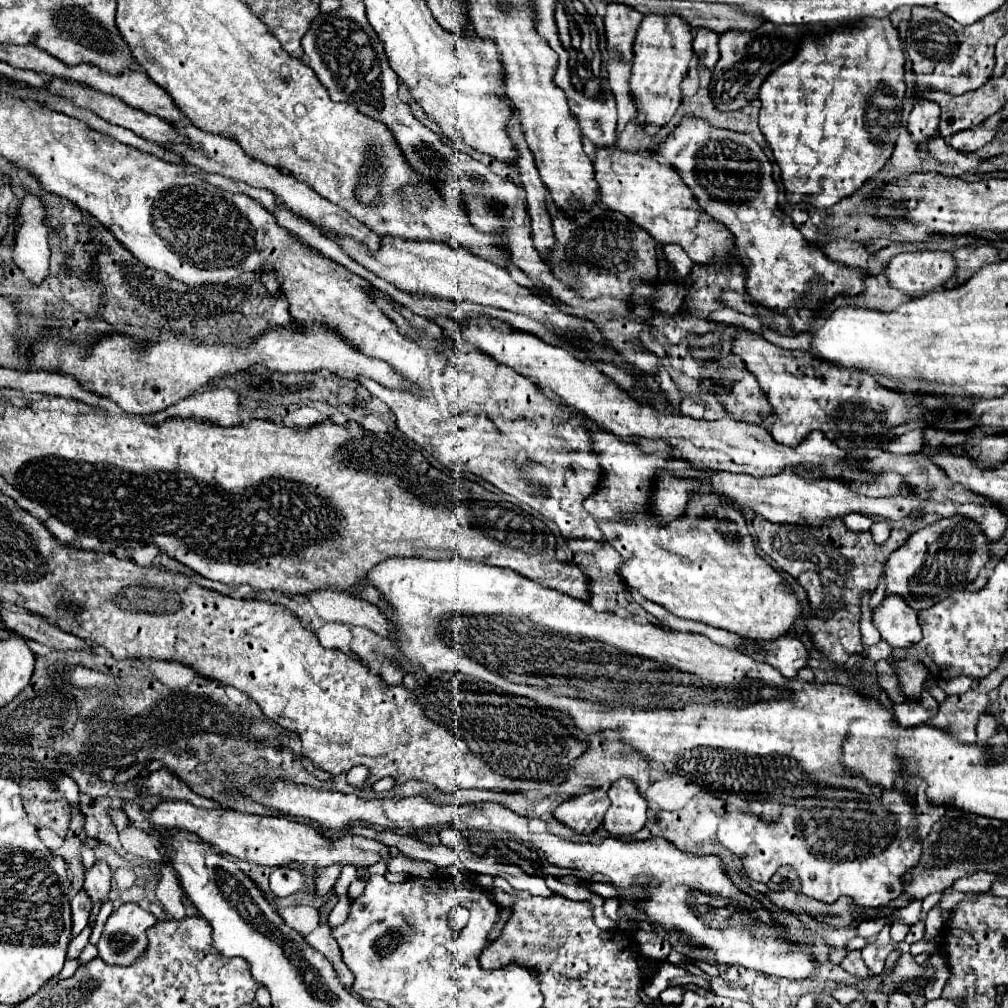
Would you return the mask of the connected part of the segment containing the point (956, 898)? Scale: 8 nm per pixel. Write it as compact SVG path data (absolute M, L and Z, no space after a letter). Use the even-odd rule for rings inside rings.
M944 891L944 895L942 895L942 901L938 903L942 909L954 909L964 897L968 897L968 893L964 895L964 893L954 893L954 891Z

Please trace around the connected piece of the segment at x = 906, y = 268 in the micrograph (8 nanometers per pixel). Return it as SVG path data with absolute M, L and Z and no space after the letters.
M950 251L898 253L884 269L888 283L908 297L918 297L940 287L952 273L954 259Z

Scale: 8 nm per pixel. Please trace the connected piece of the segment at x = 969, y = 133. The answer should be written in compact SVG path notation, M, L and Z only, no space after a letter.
M998 121L998 125L992 125L992 127L986 127L984 123L982 125L976 125L976 127L970 127L970 129L964 129L964 131L958 131L956 135L950 137L950 145L958 151L976 151L980 149L982 145L990 143L992 137L998 133L998 129L1004 125L1004 121Z

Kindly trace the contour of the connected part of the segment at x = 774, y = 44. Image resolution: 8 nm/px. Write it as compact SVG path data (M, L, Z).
M762 23L754 31L726 31L720 35L720 59L712 69L712 83L710 83L710 97L720 111L736 111L748 105L762 85L762 81L794 57L798 43L806 35L822 37L826 25L812 25L812 27L774 27L774 23Z

